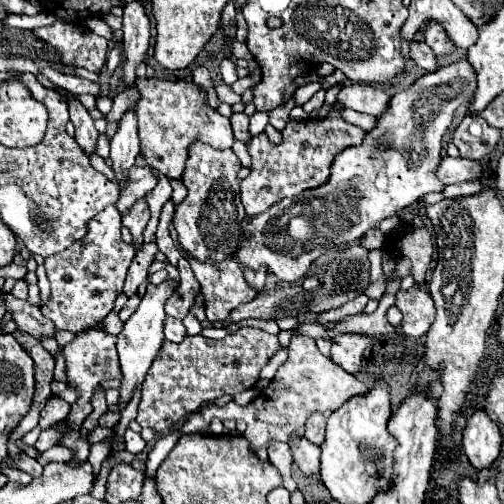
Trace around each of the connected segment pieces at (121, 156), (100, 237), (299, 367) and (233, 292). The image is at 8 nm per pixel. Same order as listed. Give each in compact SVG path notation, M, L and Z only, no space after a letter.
M128 108L122 114L116 136L110 140L112 170L116 174L116 182L120 184L120 188L126 186L128 170L130 166L136 164L138 152L140 152L140 140L138 140L138 130L136 130L136 114L134 114L134 108Z
M108 206L88 222L88 234L82 240L46 258L44 268L52 294L50 302L42 308L42 314L50 318L58 330L78 334L98 326L112 312L114 300L122 294L128 266L136 254L132 244L126 244L120 238L120 228L122 224L116 206Z
M292 336L290 346L288 346L288 360L284 362L284 366L278 368L276 378L272 380L268 392L264 390L254 402L250 402L250 404L244 406L244 408L238 408L238 404L234 404L234 402L230 402L230 404L226 404L226 406L222 406L222 408L218 408L218 406L214 406L214 404L208 404L208 406L204 406L202 410L194 412L194 414L180 426L180 430L182 430L182 434L192 434L192 432L202 432L202 430L210 424L212 418L220 418L220 420L226 420L226 418L242 418L242 420L248 424L248 428L246 428L246 440L250 442L252 450L258 450L262 444L266 444L266 442L270 442L270 440L276 440L276 442L290 442L292 436L304 436L304 424L306 424L306 420L308 420L310 414L314 414L314 412L326 412L326 410L338 410L344 402L348 402L348 398L354 398L354 396L358 396L358 394L366 394L366 390L368 390L368 388L366 388L356 376L346 374L346 372L344 372L338 364L334 364L330 358L322 356L320 350L316 348L314 338L310 338L310 336Z
M182 250L180 252L190 262L196 280L202 286L202 294L206 298L206 316L210 322L228 322L230 312L238 304L250 302L258 294L254 288L250 288L234 260L220 264L212 264L210 260L198 262Z

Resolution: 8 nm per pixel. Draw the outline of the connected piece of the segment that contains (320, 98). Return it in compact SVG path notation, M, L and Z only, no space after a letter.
M324 89L315 93L314 96L302 106L304 112L309 114L313 111L319 110L324 104L325 93L326 91Z

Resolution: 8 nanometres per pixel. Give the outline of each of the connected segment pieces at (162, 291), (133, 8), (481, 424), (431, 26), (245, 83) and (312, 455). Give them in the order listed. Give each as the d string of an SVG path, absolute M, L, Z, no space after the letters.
M166 280L162 282L160 286L152 286L148 284L148 290L140 302L140 306L136 308L136 312L126 320L124 324L124 330L118 334L118 356L120 356L120 368L122 368L122 388L120 388L120 396L122 400L120 402L128 402L134 394L134 388L136 384L140 384L152 364L152 360L156 358L162 342L164 342L164 318L166 318L166 312L164 312L164 302L174 294L176 286Z
M130 2L124 6L124 84L136 82L136 64L144 60L150 44L150 18L142 2Z
M476 410L462 432L462 446L470 464L480 472L494 464L502 452L500 428L488 418L486 412Z
M426 22L422 26L422 34L424 42L436 52L436 56L448 56L454 52L454 44L448 40L446 30L442 30L438 22Z
M256 70L256 76L246 76L246 78L238 78L236 80L236 84L232 84L232 90L236 92L236 94L242 94L248 86L252 86L252 84L256 84L260 80L260 70Z
M294 438L290 442L290 448L294 454L294 462L302 470L302 474L314 484L320 484L320 448L306 438Z

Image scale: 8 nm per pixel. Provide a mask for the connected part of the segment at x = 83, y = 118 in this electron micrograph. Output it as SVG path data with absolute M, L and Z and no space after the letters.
M68 94L68 110L70 110L70 122L76 128L76 142L86 154L96 152L98 142L98 130L94 128L94 122L88 114L88 110L80 104L80 100L74 94Z

